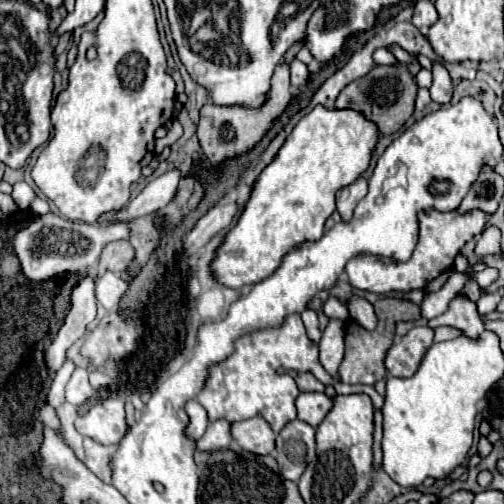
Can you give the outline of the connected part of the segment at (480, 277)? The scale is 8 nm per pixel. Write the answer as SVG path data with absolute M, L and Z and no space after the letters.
M485 268L485 270L481 270L481 272L475 272L475 274L473 274L473 280L475 280L481 288L487 288L487 286L491 286L491 284L497 280L497 274L499 274L497 268Z

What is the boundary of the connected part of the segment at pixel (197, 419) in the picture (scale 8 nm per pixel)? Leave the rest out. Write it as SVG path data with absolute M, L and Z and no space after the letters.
M189 400L187 406L185 406L185 410L187 410L187 414L189 414L189 428L187 428L187 434L189 434L191 438L199 440L199 438L205 434L207 426L209 426L207 412L205 412L205 408L203 408L197 400Z

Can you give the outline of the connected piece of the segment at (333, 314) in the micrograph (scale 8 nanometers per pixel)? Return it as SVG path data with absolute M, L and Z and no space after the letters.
M333 296L323 304L323 312L325 312L327 318L339 318L339 320L347 320L349 318L347 306L341 300L333 298Z

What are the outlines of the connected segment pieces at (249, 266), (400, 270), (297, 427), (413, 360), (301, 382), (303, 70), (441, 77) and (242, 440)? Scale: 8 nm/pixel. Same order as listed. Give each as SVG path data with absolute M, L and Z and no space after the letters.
M317 106L307 116L303 116L293 132L287 136L285 144L279 148L273 162L265 166L263 172L257 176L243 214L215 250L215 258L209 266L215 282L235 290L257 284L259 280L265 280L267 276L271 276L271 272L275 272L279 260L283 260L283 256L291 248L305 240L319 240L319 236L323 236L325 220L335 210L337 190L353 184L367 170L369 158L375 150L375 142L377 126L365 120L365 116L355 110L327 110L323 106Z
M475 210L465 216L457 212L421 212L419 214L419 242L413 251L413 256L407 262L397 262L397 260L383 260L379 256L355 256L347 264L347 276L349 284L357 290L369 290L375 294L389 294L389 292L409 292L409 290L421 290L427 282L443 274L453 266L453 260L457 252L463 248L471 236L481 234L487 222L487 214Z
M293 420L277 436L277 462L285 480L299 480L309 454L315 454L315 428L307 422Z
M415 326L409 330L401 342L393 344L385 356L387 374L409 378L417 372L427 348L433 344L433 328L429 326Z
M309 372L295 374L295 382L297 382L301 392L323 392L323 384Z
M297 58L291 62L291 86L299 88L307 82L307 76L309 76L309 70L303 62L299 62Z
M433 64L433 86L431 86L431 98L439 104L449 104L453 96L453 82L449 78L449 72L441 64Z
M251 418L231 424L233 438L239 446L253 454L271 454L275 450L275 432L263 418Z

